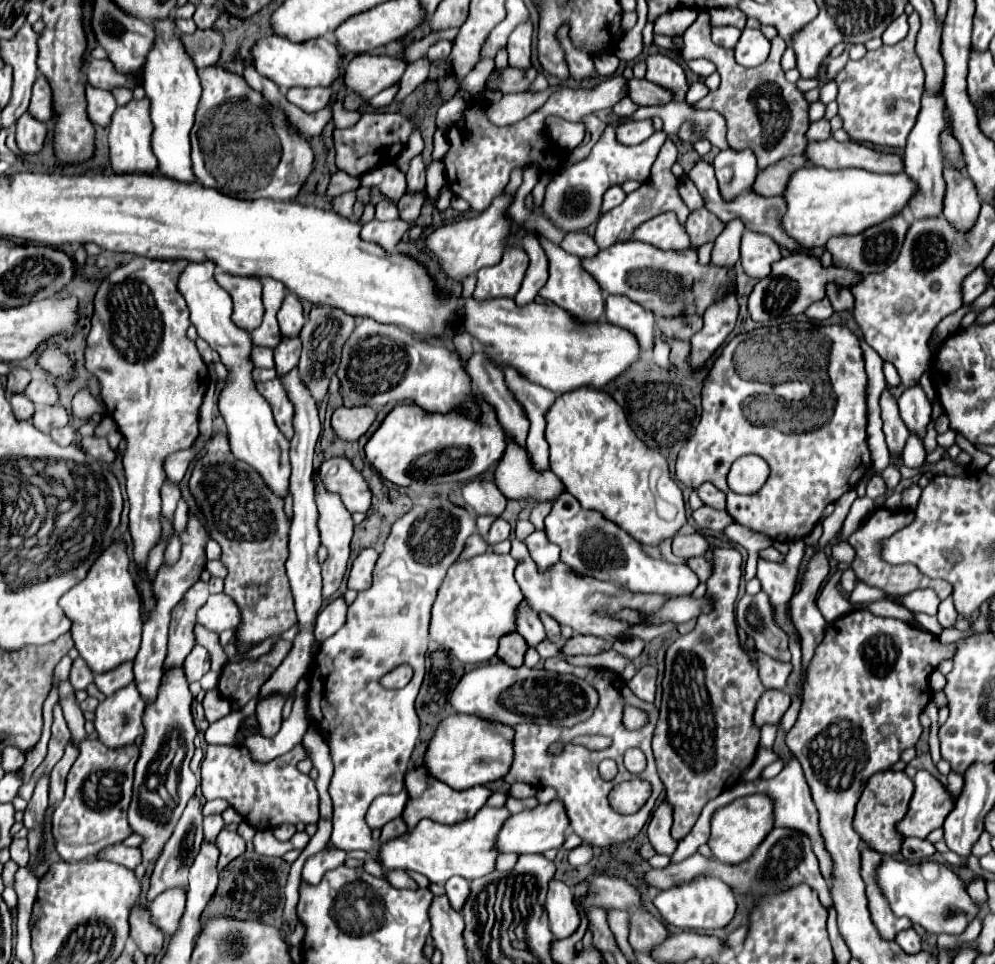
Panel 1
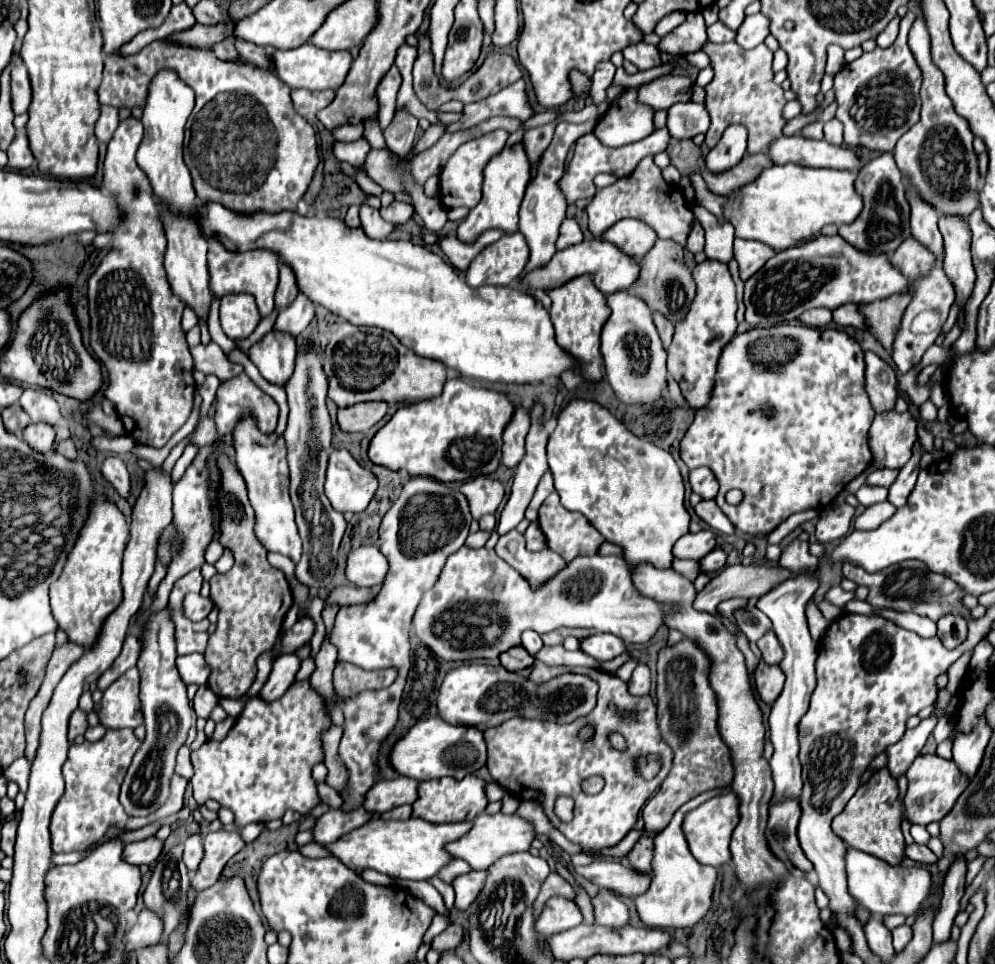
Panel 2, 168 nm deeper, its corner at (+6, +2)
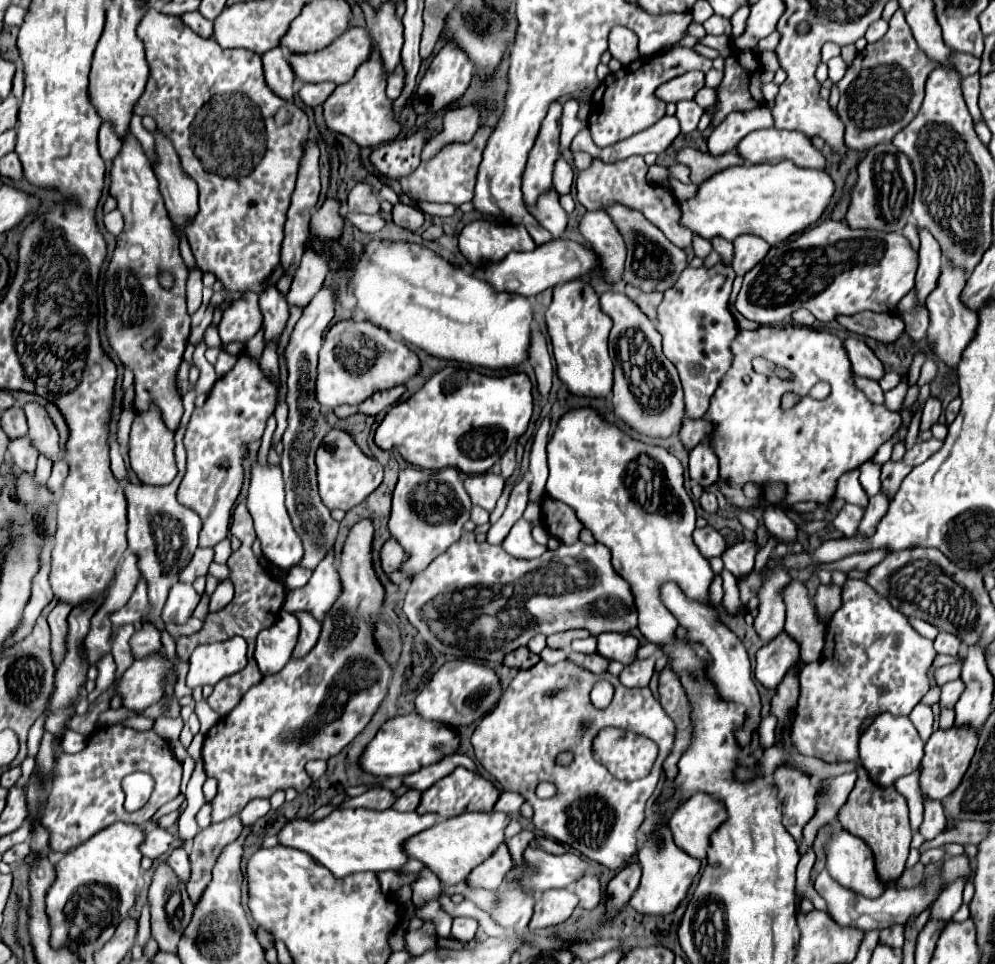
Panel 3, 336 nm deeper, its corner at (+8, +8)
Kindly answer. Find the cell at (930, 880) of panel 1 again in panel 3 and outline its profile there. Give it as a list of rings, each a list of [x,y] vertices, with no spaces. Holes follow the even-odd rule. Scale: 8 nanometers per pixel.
[[[841,829],[825,843],[827,871],[843,887],[859,891],[861,895],[879,895],[887,885],[879,883],[875,863],[867,843],[849,831]]]

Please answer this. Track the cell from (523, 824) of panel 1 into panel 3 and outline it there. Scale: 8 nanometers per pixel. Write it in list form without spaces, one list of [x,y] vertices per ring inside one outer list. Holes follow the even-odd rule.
[[[463,813],[459,817],[451,817],[435,823],[433,827],[413,835],[403,843],[407,857],[421,861],[427,869],[431,869],[445,887],[461,883],[479,863],[483,863],[489,855],[493,855],[495,847],[505,841],[505,827],[511,821],[505,813]]]

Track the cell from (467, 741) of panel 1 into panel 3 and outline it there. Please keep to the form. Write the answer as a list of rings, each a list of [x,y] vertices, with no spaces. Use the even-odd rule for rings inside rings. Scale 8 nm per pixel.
[[[401,715],[397,719],[389,719],[381,725],[371,743],[363,749],[359,757],[359,767],[375,777],[403,777],[437,763],[443,755],[457,753],[459,735],[451,727],[443,727],[443,723],[431,723],[419,719],[419,715]]]

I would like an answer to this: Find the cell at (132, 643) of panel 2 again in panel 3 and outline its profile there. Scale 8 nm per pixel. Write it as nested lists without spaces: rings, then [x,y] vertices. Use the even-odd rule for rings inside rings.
[[[143,623],[141,631],[133,633],[129,645],[131,645],[131,651],[133,651],[135,659],[147,657],[147,655],[161,649],[161,633],[153,623]]]

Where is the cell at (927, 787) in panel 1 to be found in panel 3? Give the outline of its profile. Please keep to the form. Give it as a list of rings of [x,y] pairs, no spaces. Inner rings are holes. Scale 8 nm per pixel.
[[[951,727],[951,729],[939,729],[933,731],[925,745],[925,757],[923,757],[923,769],[921,769],[921,791],[923,795],[929,795],[933,799],[943,799],[955,791],[955,787],[961,783],[969,761],[977,747],[977,733],[971,731],[971,727]]]

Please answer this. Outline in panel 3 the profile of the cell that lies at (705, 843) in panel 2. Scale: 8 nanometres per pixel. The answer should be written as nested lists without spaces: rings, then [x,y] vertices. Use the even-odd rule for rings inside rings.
[[[693,795],[669,819],[673,841],[687,855],[705,861],[709,837],[723,819],[723,807],[715,799],[709,795]]]

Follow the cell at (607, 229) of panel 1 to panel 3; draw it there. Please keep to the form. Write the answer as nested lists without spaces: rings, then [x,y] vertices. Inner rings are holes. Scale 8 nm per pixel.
[[[631,155],[627,159],[615,161],[615,163],[605,163],[601,159],[593,159],[589,169],[579,171],[577,173],[577,199],[581,201],[581,205],[585,205],[585,209],[603,209],[605,205],[613,205],[613,203],[621,203],[627,205],[631,209],[639,209],[655,227],[659,227],[663,231],[663,235],[677,245],[679,249],[685,249],[691,245],[691,233],[685,231],[685,227],[679,227],[679,213],[677,213],[677,199],[673,197],[673,193],[661,185],[647,185],[645,181],[645,173],[647,173],[647,165],[643,161],[643,157],[639,155]]]

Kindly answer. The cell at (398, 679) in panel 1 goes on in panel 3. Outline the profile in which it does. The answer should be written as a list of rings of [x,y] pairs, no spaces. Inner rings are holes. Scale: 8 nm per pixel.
[[[361,519],[349,529],[343,545],[341,563],[337,569],[343,589],[323,619],[323,631],[317,645],[305,657],[291,659],[283,671],[269,675],[263,679],[263,683],[251,687],[239,705],[229,715],[221,717],[219,723],[213,725],[205,735],[205,771],[207,777],[215,777],[219,783],[217,795],[211,801],[213,823],[241,813],[243,807],[255,797],[271,797],[275,791],[289,787],[295,787],[299,793],[303,793],[311,785],[305,763],[311,759],[329,759],[337,755],[365,729],[385,699],[393,669],[373,637],[373,619],[383,615],[385,589],[373,569],[371,549],[373,521]]]

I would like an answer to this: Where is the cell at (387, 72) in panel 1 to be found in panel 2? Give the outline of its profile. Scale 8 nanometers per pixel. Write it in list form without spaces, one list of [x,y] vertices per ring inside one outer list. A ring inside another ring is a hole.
[[[393,65],[387,75],[381,79],[379,87],[377,87],[377,97],[379,97],[379,123],[383,129],[387,129],[387,125],[393,121],[395,115],[395,99],[397,99],[397,91],[401,85],[401,75],[399,69]]]

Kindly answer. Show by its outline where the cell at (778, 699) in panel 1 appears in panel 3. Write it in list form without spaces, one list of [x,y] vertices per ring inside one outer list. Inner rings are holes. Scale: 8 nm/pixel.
[[[783,631],[757,651],[755,677],[763,687],[775,689],[799,659],[799,643]]]

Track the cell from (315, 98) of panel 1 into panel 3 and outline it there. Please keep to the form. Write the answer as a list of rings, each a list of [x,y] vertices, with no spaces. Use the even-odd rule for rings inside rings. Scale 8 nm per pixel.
[[[305,83],[301,89],[299,89],[299,97],[303,99],[303,103],[307,103],[309,107],[317,107],[321,103],[327,101],[327,97],[335,91],[335,83]]]

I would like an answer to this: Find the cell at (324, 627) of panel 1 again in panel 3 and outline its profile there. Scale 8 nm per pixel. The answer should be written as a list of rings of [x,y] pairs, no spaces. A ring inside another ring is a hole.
[[[279,611],[275,625],[257,635],[255,661],[263,675],[275,675],[287,665],[297,643],[297,635],[299,621],[293,613],[287,611]]]

